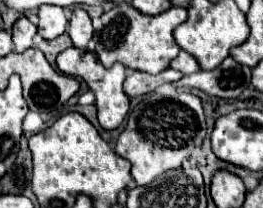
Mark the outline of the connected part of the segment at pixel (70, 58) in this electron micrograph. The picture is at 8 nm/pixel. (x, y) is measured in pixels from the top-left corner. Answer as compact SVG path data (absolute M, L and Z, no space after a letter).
M72 46L72 48L66 48L64 52L58 54L56 64L58 64L58 68L60 68L62 74L80 76L88 84L88 88L94 92L94 96L96 96L96 108L98 108L98 120L100 120L102 128L114 130L114 128L118 128L122 124L122 120L128 114L130 100L128 100L128 96L122 90L122 82L126 78L126 68L120 62L116 62L112 68L104 68L98 62L98 56L94 52L90 52L90 50L78 50L76 46Z

